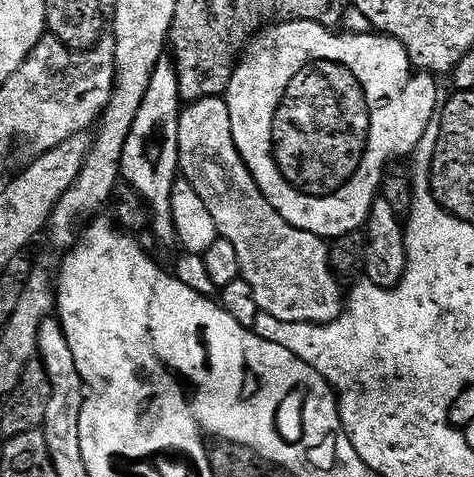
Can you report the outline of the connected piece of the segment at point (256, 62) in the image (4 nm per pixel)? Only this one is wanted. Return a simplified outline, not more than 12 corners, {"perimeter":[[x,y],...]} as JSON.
{"perimeter":[[282,21],[224,96],[268,203],[357,233],[440,105],[394,37]]}

